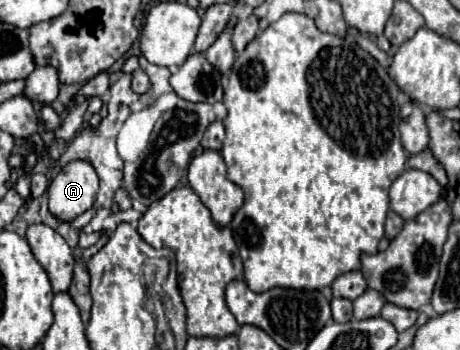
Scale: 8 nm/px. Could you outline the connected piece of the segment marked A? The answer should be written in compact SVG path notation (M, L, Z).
M70 161L54 177L48 187L48 207L62 219L72 221L84 211L92 209L98 189L98 173L90 161Z

